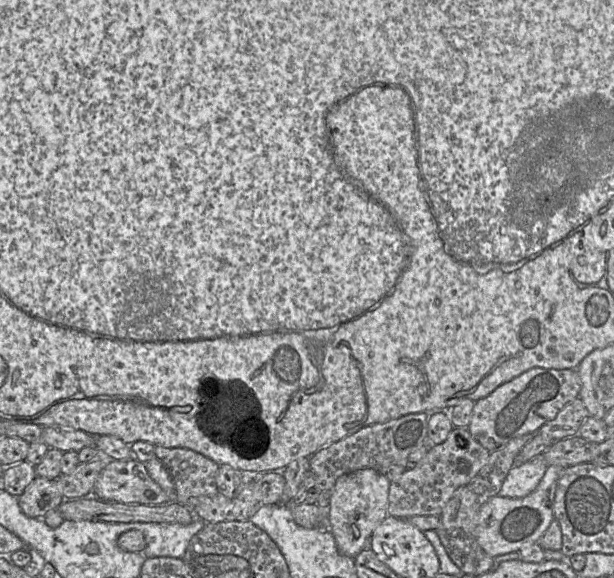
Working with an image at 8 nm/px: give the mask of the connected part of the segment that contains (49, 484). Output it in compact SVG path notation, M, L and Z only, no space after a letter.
M36 477L18 497L22 512L30 518L43 518L64 501L57 479Z

